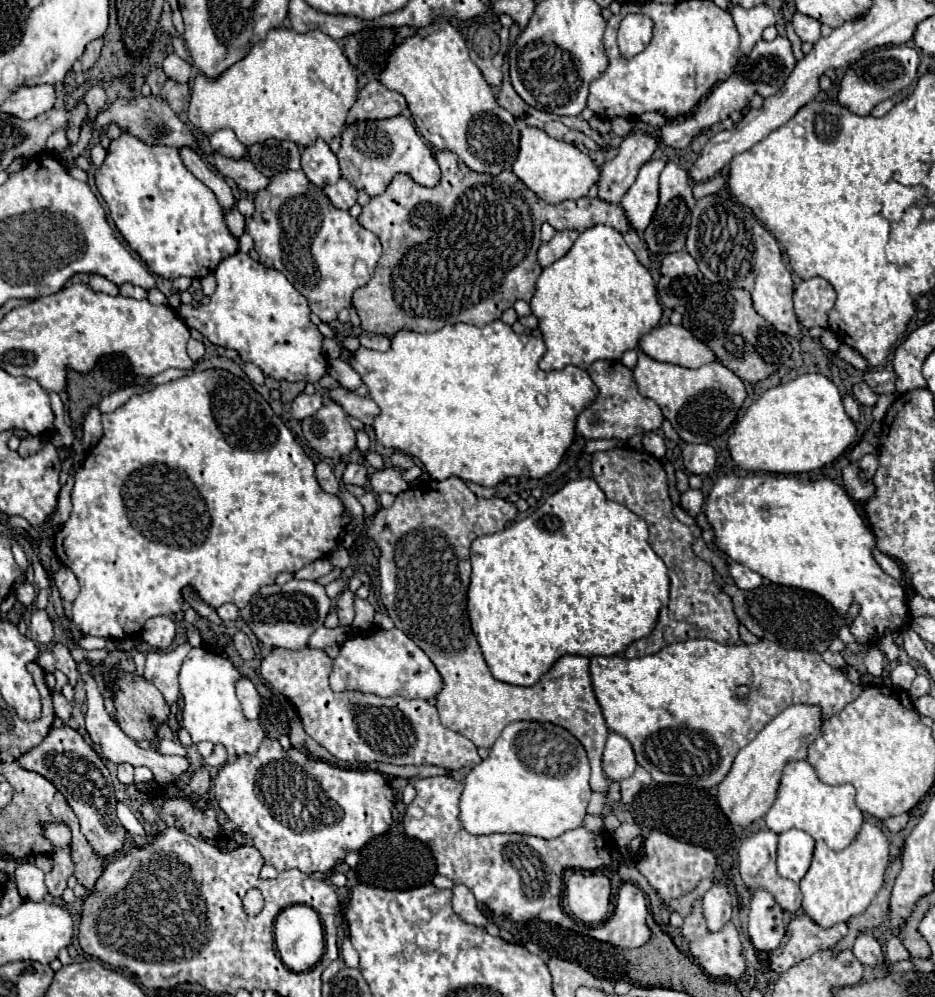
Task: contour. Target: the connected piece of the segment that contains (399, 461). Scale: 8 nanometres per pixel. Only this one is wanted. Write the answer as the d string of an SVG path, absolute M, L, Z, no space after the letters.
M394 452L394 454L390 456L390 462L392 462L392 466L396 466L396 468L402 468L402 470L408 470L408 468L412 468L412 466L414 466L414 460L412 460L412 456L408 456L408 454L402 454L402 452Z

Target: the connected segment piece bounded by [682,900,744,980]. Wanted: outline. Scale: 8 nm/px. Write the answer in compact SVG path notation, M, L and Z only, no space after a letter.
M700 900L696 902L694 910L690 916L684 918L684 926L682 926L682 934L690 944L690 952L694 954L694 958L698 960L698 964L712 976L712 978L720 978L720 980L738 980L744 972L744 964L742 964L742 948L740 948L740 938L736 928L732 926L732 922L728 922L724 926L724 930L710 934L706 930L704 918L702 918L702 910L700 910Z

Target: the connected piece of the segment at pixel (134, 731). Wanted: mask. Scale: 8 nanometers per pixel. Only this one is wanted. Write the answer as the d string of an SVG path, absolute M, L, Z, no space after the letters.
M122 660L118 664L120 670L124 670L124 674L118 676L118 682L112 682L112 692L114 692L114 706L116 706L116 720L118 726L122 728L122 732L134 740L148 740L152 744L158 744L158 730L154 730L154 724L162 726L166 724L168 716L170 716L170 708L164 702L162 694L158 692L158 688L144 680L144 678L132 678L130 672L134 672L134 662L132 660Z

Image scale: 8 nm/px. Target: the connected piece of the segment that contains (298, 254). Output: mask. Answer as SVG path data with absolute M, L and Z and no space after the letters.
M302 170L280 172L280 176L274 176L270 184L256 194L254 204L256 212L250 218L246 232L254 238L254 250L260 254L260 262L268 268L280 270L290 282L294 282L292 286L308 298L310 310L318 314L322 322L334 322L338 312L352 304L352 292L368 284L372 278L376 262L382 254L378 236L364 230L346 210L332 208L326 194L314 186Z

